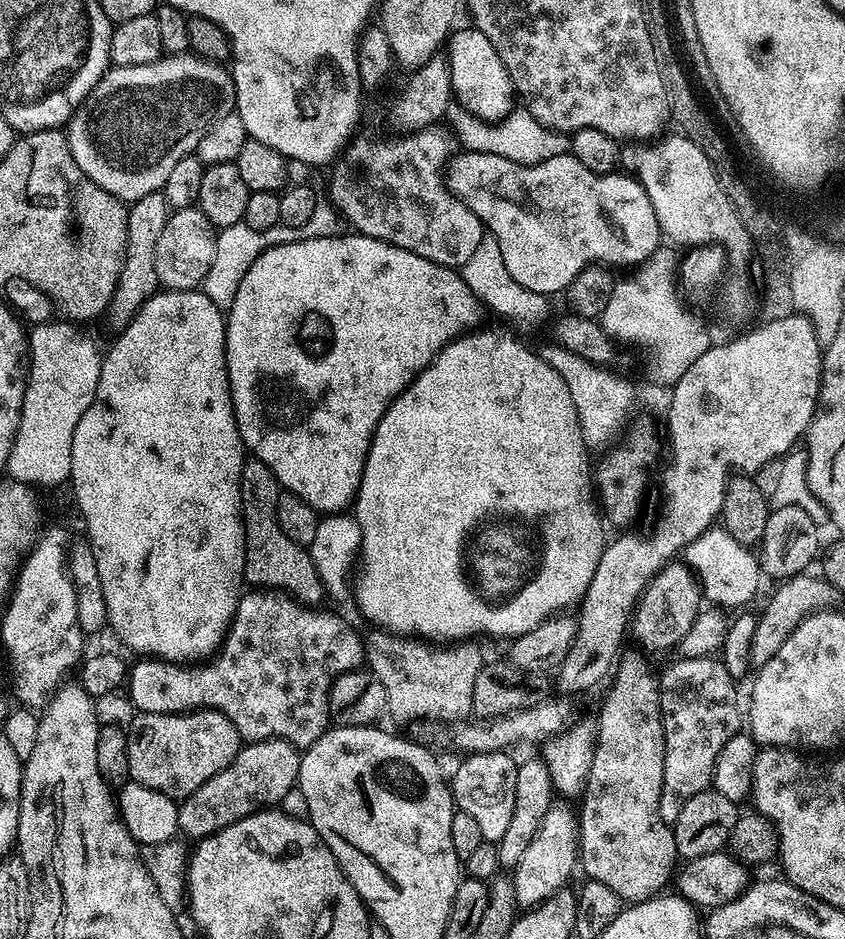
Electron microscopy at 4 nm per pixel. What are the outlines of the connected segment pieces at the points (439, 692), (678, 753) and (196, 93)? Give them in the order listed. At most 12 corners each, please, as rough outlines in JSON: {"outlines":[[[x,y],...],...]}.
{"outlines":[[[387,630],[366,636],[366,668],[387,715],[464,722],[486,657]],[[712,656],[658,676],[662,822],[712,788],[742,728],[734,678]],[[195,54],[109,67],[66,125],[125,202],[159,192],[234,112]]]}

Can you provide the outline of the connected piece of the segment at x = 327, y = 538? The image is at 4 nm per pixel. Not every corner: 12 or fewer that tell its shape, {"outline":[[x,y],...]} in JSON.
{"outline":[[323,515],[308,546],[334,614],[359,632],[366,621],[350,576],[361,528]]}

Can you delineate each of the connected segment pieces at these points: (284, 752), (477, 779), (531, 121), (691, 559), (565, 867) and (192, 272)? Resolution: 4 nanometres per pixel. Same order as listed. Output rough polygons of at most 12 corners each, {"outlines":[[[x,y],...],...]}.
{"outlines":[[[245,743],[179,801],[180,832],[203,838],[272,810],[297,787],[301,749]],[[465,755],[453,805],[499,844],[514,815],[517,761]],[[449,105],[469,152],[519,164],[568,156],[569,137],[527,110],[483,120]],[[713,526],[682,560],[703,599],[724,610],[751,605],[760,561]],[[553,803],[511,869],[527,910],[563,889],[580,858],[580,822]],[[199,207],[175,209],[155,265],[169,291],[207,276],[218,230]]]}

